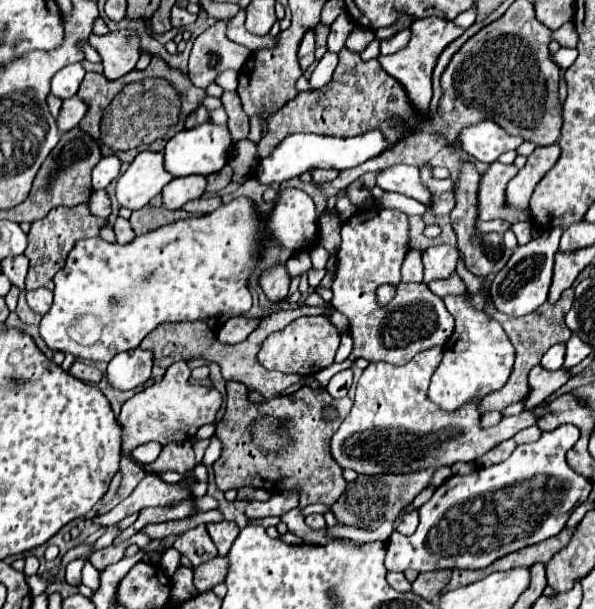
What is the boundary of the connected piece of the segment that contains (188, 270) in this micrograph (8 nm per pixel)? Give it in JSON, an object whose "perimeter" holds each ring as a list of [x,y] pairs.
{"perimeter":[[[289,186],[269,214],[263,214],[251,198],[241,196],[211,214],[193,216],[139,234],[129,244],[111,244],[101,238],[81,240],[69,252],[65,266],[55,274],[55,300],[51,310],[43,316],[39,332],[53,350],[69,352],[83,360],[109,362],[115,354],[137,348],[139,342],[163,322],[201,320],[211,330],[219,330],[229,318],[249,312],[253,300],[247,284],[261,262],[265,240],[283,248],[315,248],[319,244],[319,218],[313,198]]]}

